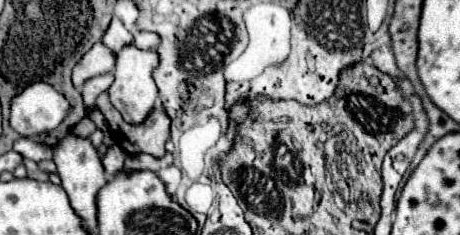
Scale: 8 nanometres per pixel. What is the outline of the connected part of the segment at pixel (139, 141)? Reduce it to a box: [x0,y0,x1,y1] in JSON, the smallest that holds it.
[95,92,171,158]

